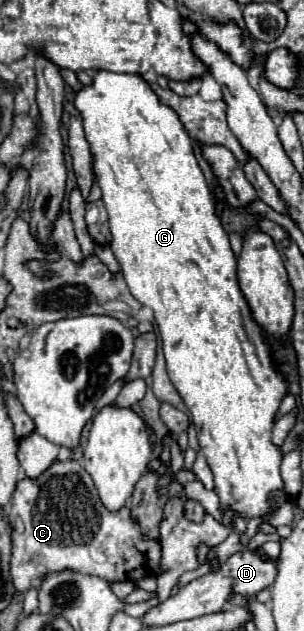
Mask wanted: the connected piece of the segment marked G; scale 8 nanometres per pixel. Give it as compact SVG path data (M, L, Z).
M97 71L93 85L83 87L75 95L75 107L83 117L85 135L95 157L93 169L109 213L109 229L113 233L109 247L121 265L131 295L141 305L151 307L155 315L169 379L191 413L201 453L215 477L221 509L231 509L243 519L271 517L275 515L271 493L283 491L279 475L283 453L273 445L271 431L287 393L287 377L277 371L267 333L253 319L239 289L235 255L227 231L215 213L211 189L197 165L193 141L177 113L163 105L139 75Z

